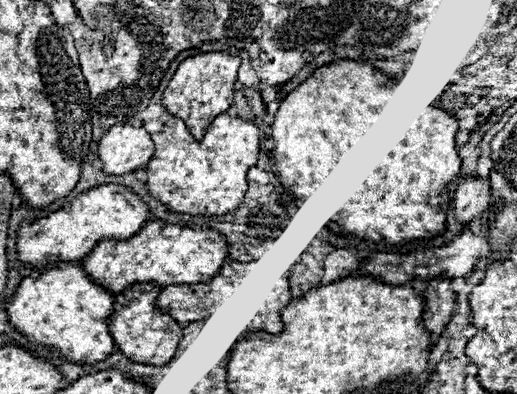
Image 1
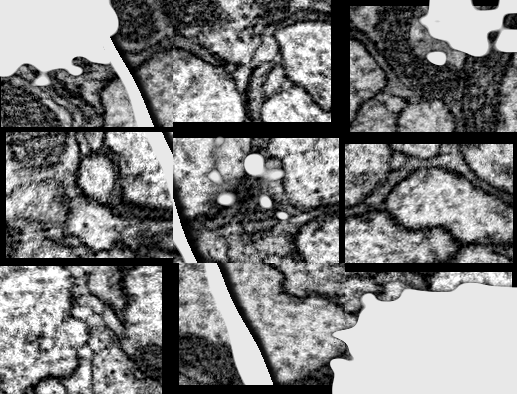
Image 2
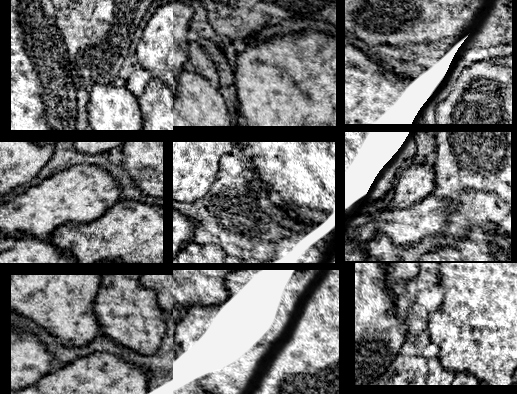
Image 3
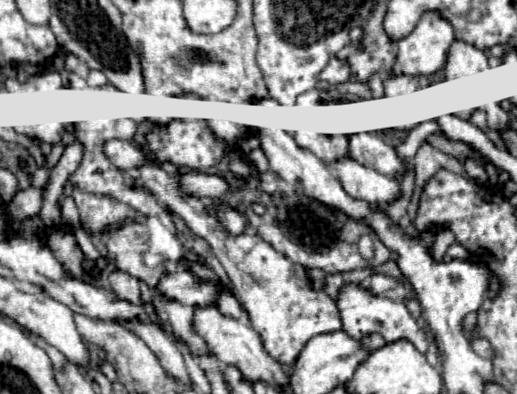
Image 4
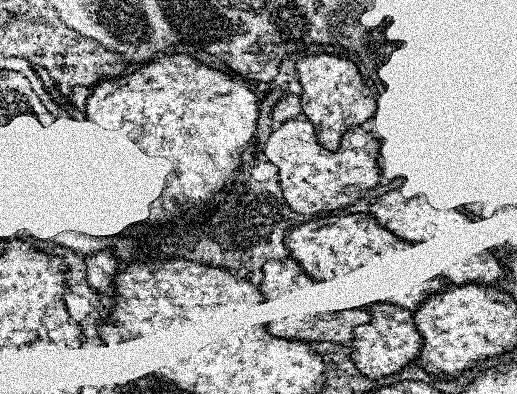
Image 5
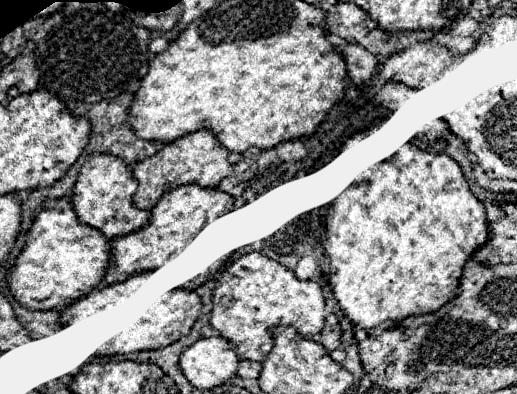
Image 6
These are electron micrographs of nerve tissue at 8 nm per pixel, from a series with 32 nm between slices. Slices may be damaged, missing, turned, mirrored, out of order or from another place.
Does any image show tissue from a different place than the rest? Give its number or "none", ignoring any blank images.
4

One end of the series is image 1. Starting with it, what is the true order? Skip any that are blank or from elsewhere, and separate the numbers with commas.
1, 2, 3, 5, 6

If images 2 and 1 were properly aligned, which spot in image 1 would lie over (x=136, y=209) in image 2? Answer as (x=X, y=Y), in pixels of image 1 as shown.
(x=430, y=239)

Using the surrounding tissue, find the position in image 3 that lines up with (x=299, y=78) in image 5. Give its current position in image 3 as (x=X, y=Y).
(x=188, y=22)

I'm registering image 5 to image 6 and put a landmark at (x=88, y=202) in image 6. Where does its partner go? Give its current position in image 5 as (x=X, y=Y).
(x=403, y=345)

